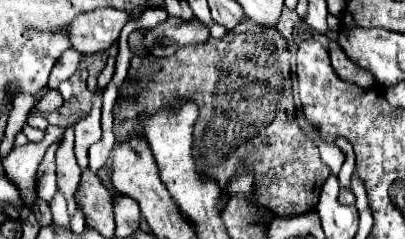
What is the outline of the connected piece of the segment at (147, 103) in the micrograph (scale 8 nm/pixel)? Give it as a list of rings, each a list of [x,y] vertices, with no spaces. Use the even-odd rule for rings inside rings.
[[[245,18],[241,24],[237,24],[233,30],[227,30],[225,32],[225,36],[223,38],[209,38],[209,40],[205,40],[205,42],[201,42],[201,44],[189,44],[189,48],[179,48],[173,56],[169,56],[169,58],[155,58],[155,56],[151,56],[151,54],[141,54],[141,56],[133,56],[131,58],[131,68],[129,68],[129,82],[127,82],[127,86],[123,86],[121,88],[121,96],[131,96],[133,98],[133,102],[131,104],[115,104],[115,108],[113,108],[113,114],[115,114],[115,126],[113,126],[113,130],[115,130],[115,136],[117,136],[117,140],[123,140],[123,138],[129,138],[129,136],[135,136],[135,134],[139,134],[139,136],[143,136],[143,130],[139,128],[141,126],[141,122],[137,120],[137,112],[139,110],[145,110],[145,112],[153,112],[153,110],[159,110],[161,108],[161,104],[165,104],[165,102],[173,102],[173,98],[177,100],[177,96],[179,98],[193,98],[193,100],[197,100],[197,106],[199,106],[199,110],[201,110],[201,116],[199,116],[199,120],[197,120],[197,124],[195,124],[195,144],[197,144],[197,170],[199,172],[203,172],[205,176],[211,176],[213,180],[217,180],[219,182],[219,186],[221,186],[221,190],[223,190],[223,204],[221,206],[225,206],[225,202],[227,202],[227,184],[229,184],[229,178],[237,172],[237,170],[241,170],[241,166],[243,168],[253,168],[253,172],[255,172],[255,176],[257,176],[257,188],[255,188],[255,202],[257,204],[261,204],[261,206],[265,206],[265,208],[269,208],[271,212],[275,212],[277,216],[297,216],[297,214],[305,214],[305,212],[311,212],[315,206],[317,206],[317,200],[319,200],[319,190],[323,188],[323,182],[327,180],[327,176],[331,174],[331,170],[329,170],[329,166],[321,160],[321,156],[319,156],[319,148],[315,146],[315,142],[313,142],[313,138],[311,136],[307,136],[305,134],[305,130],[301,130],[299,128],[299,124],[295,122],[295,112],[297,112],[297,106],[295,106],[295,102],[293,102],[293,90],[291,90],[291,52],[287,50],[287,40],[283,38],[283,34],[277,30],[277,28],[269,28],[269,30],[265,30],[265,28],[261,28],[261,24],[253,24],[253,20],[249,20],[249,18]],[[225,36],[231,36],[231,38],[243,38],[243,46],[239,44],[239,48],[237,50],[225,50]]]

